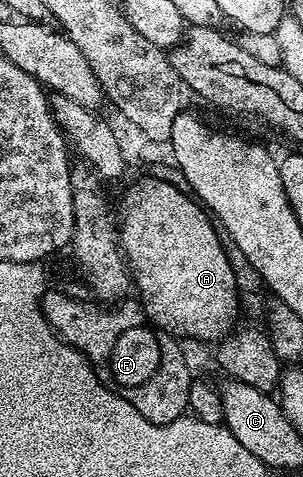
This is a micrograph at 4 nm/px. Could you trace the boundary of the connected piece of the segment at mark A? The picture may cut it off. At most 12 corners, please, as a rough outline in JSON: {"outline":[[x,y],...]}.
{"outline":[[157,177],[119,205],[148,324],[229,336],[239,292],[222,234]]}

